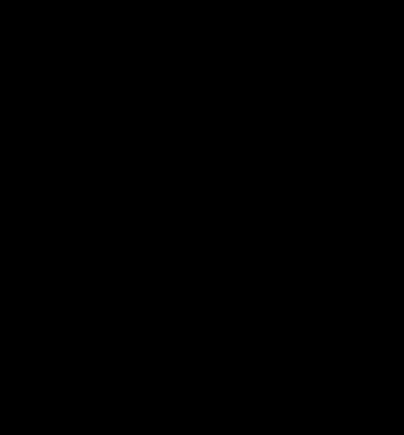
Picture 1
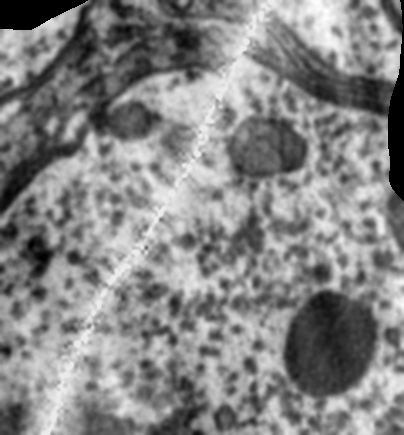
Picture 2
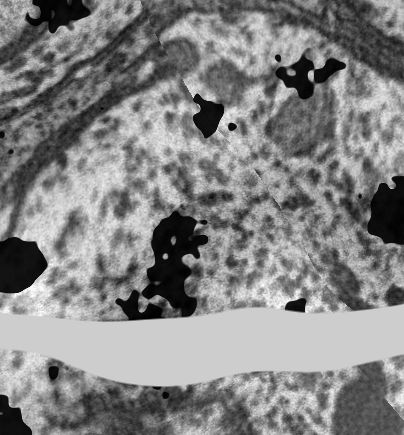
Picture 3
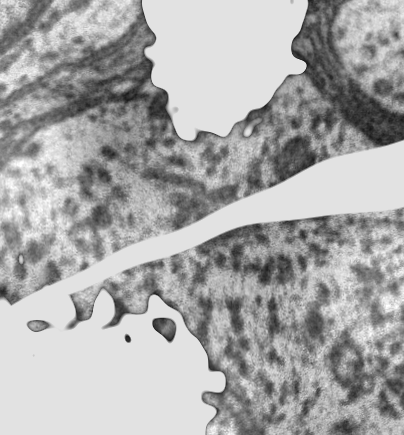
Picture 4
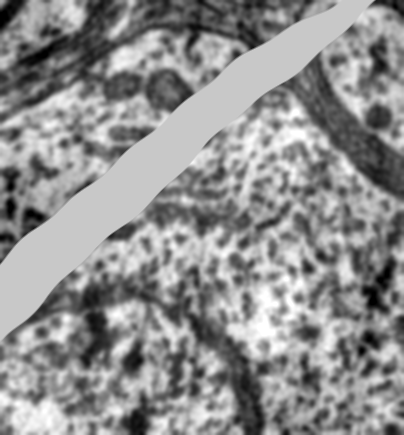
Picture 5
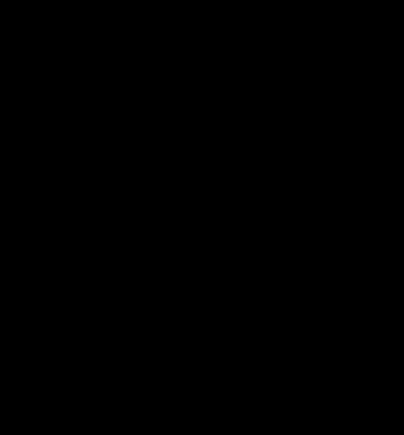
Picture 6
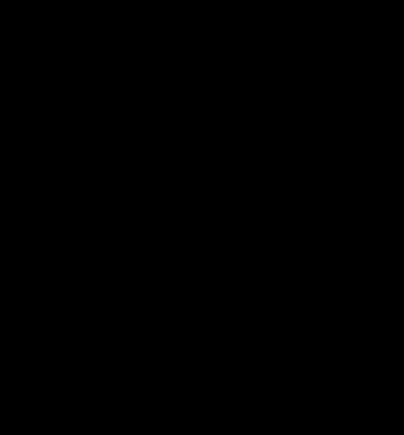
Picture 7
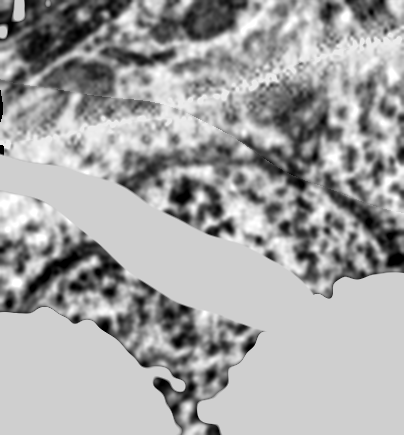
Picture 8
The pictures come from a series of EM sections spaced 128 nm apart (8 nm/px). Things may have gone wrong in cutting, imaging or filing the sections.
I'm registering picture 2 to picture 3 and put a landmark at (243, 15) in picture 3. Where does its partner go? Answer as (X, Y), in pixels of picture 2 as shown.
(181, 69)

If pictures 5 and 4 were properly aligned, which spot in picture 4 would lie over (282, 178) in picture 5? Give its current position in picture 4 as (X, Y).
(299, 164)

